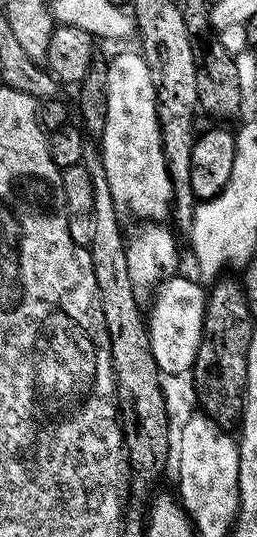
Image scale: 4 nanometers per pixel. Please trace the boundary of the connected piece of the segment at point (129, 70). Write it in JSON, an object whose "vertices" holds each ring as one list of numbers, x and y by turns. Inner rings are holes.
{"vertices":[[141,52,118,53,109,58,107,126,100,140,102,166,115,202,131,209,146,223,162,223,171,216,174,184,164,157,158,126,158,100,150,68]]}

